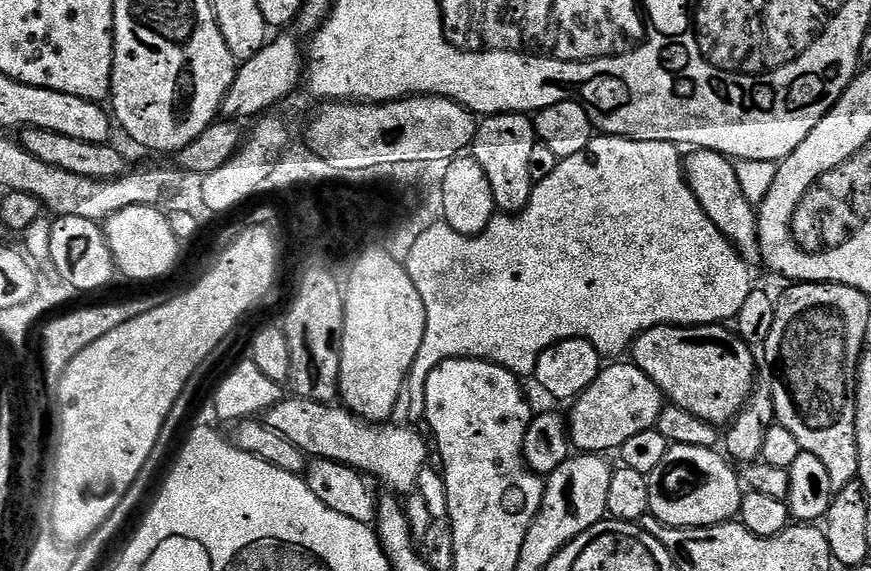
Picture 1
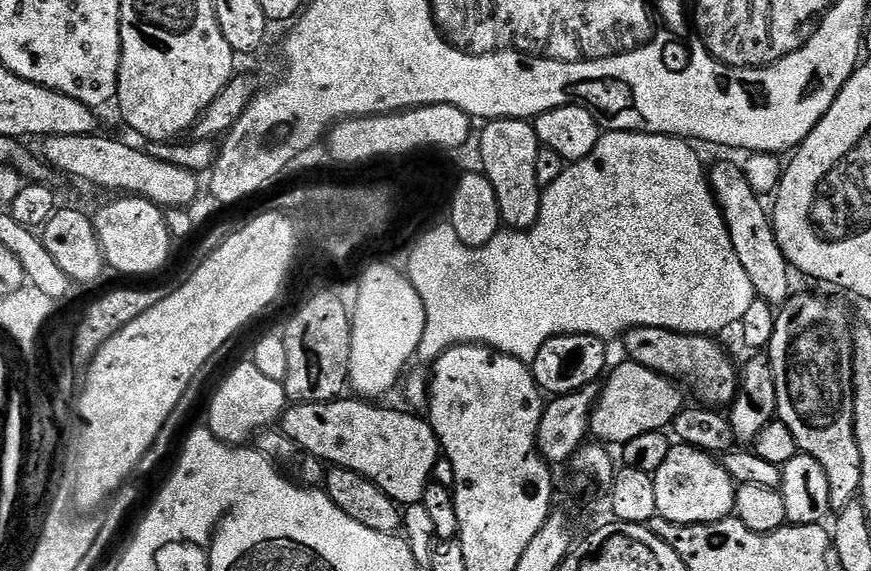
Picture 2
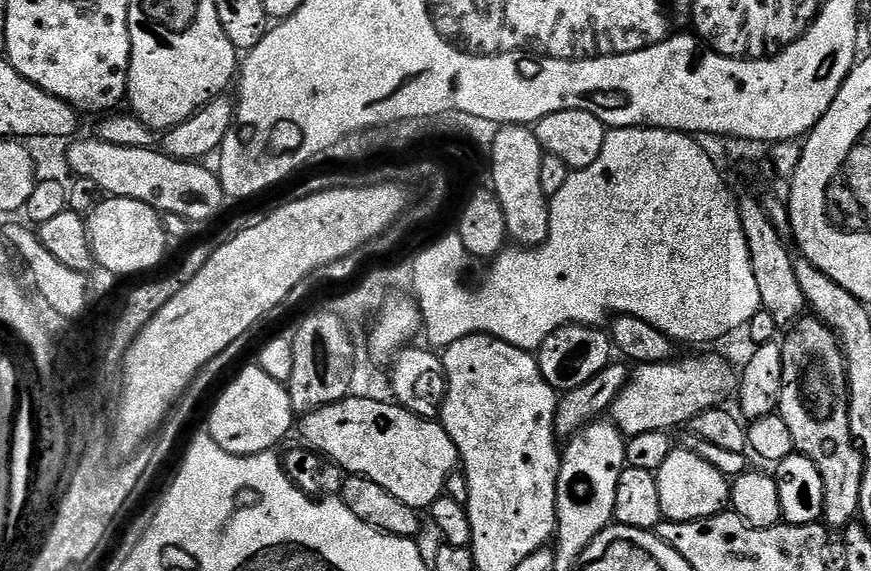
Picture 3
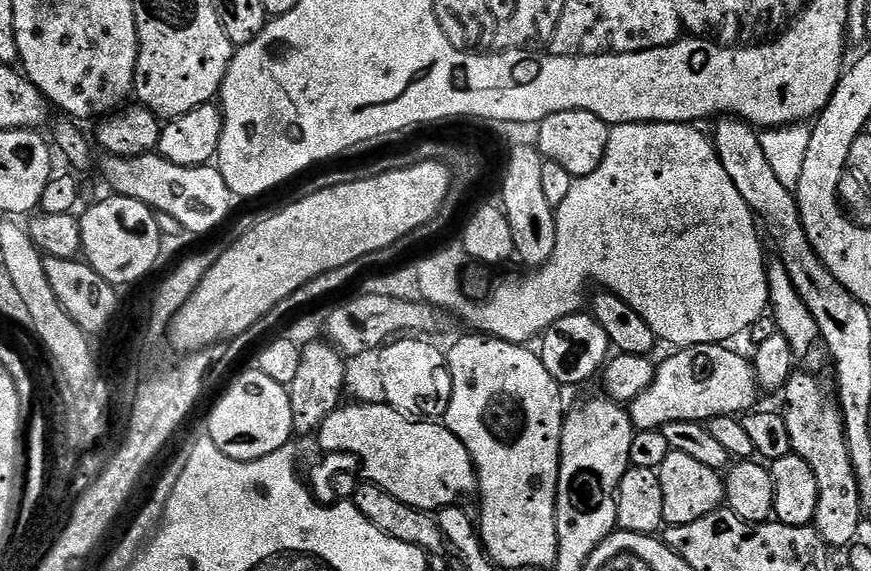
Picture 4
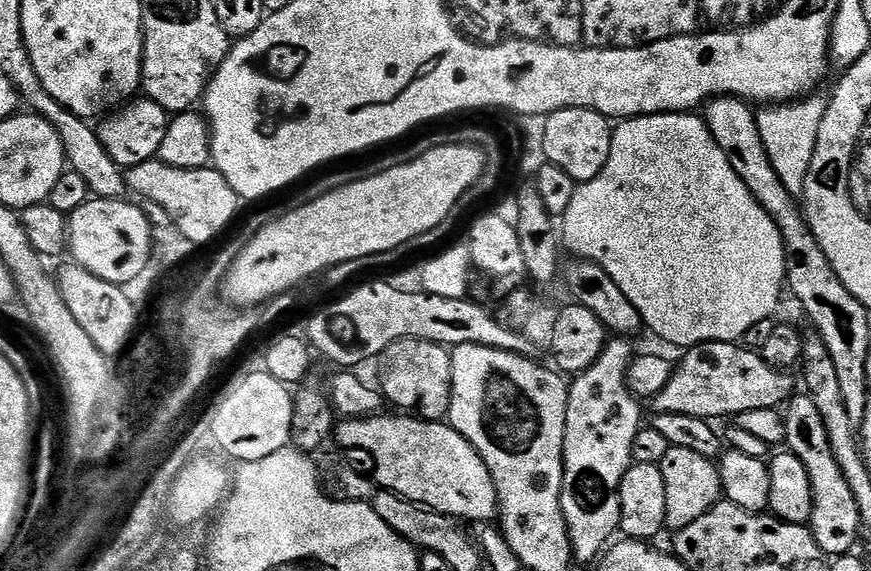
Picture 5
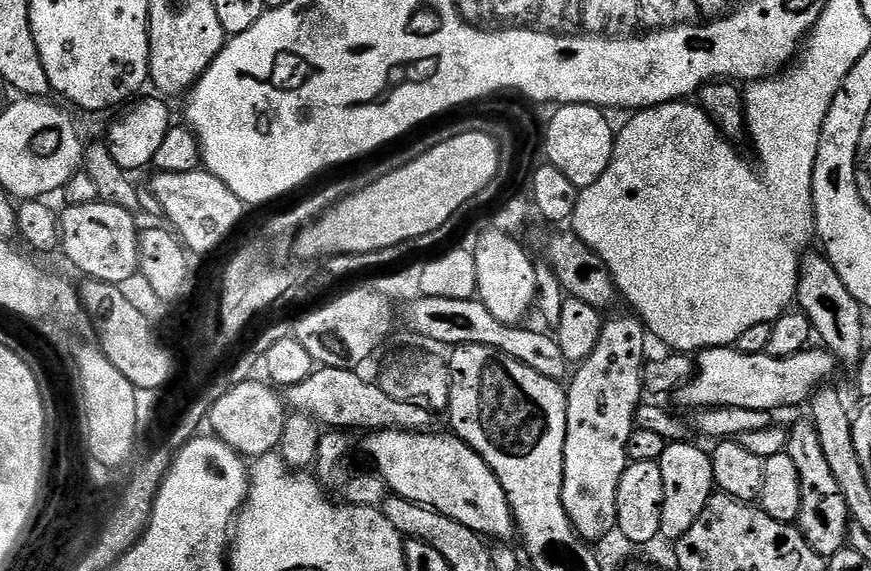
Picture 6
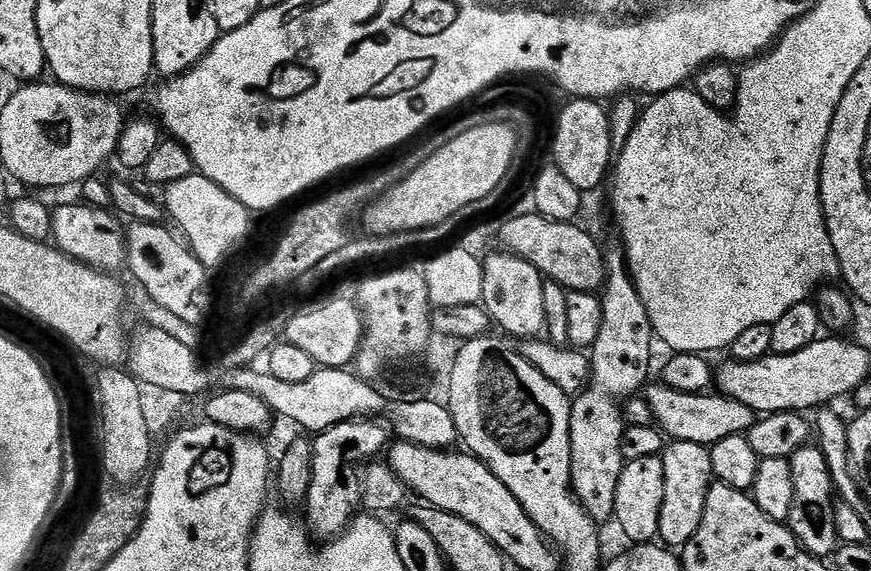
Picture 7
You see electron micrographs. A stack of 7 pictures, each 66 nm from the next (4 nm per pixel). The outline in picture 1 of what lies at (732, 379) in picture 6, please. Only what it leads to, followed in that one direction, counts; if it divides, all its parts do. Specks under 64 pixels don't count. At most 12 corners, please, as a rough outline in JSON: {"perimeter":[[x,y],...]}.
{"perimeter":[[636,364],[601,367],[567,417],[581,453],[608,454],[666,407]]}

